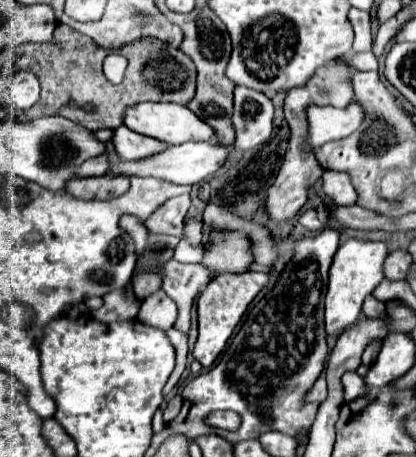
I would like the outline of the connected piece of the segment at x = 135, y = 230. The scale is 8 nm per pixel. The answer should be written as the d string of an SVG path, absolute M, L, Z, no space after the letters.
M122 217L122 221L120 221L120 225L132 235L132 239L134 239L134 243L136 243L136 251L138 251L138 255L142 253L142 249L144 249L144 245L146 245L146 235L148 235L148 231L146 231L146 227L136 219L136 217Z

